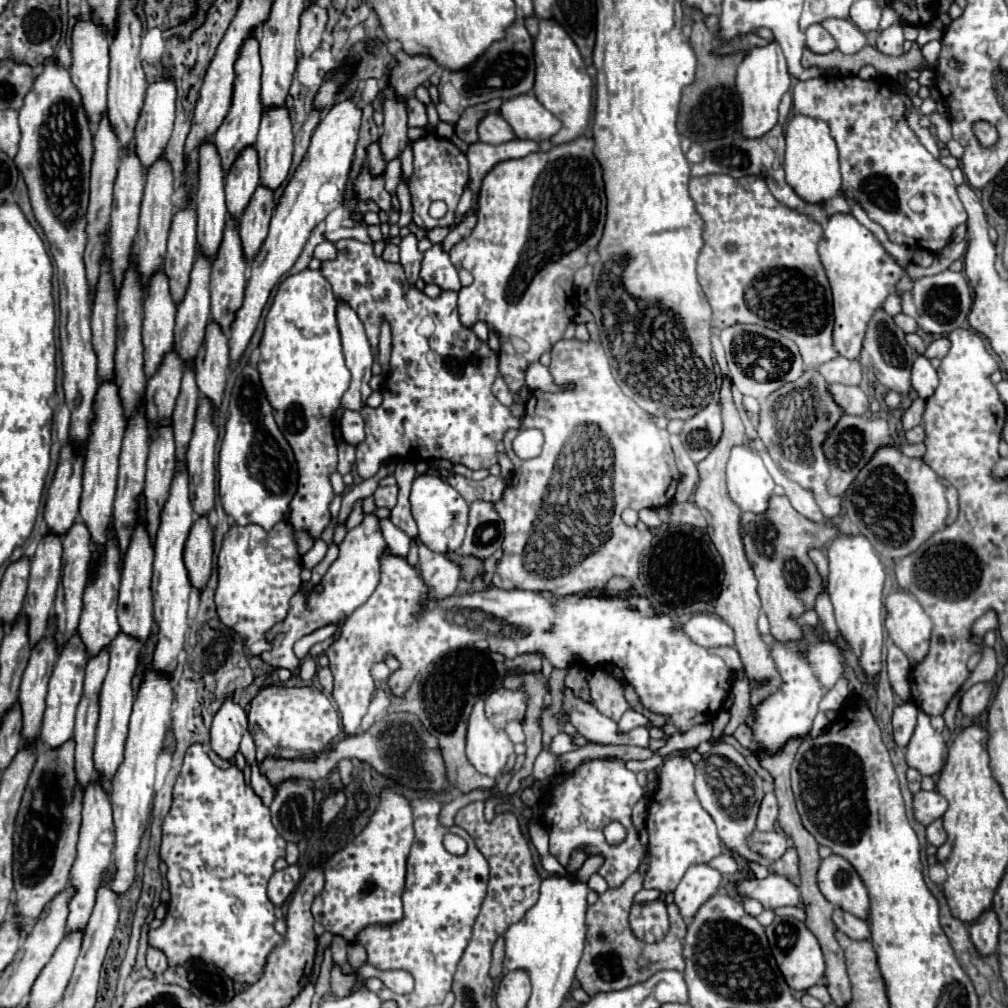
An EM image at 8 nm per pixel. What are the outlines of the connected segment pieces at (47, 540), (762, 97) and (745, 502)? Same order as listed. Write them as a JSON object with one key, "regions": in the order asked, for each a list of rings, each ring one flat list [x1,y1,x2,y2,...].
{"regions":[[[46,534,36,550,36,556,32,558,32,568,30,568,30,582,28,582,28,592,24,598,24,618,28,618,28,638,32,638,32,646,36,646,36,642,40,642,40,638,44,638,44,634,48,632,48,618,52,614,52,606,54,606,54,596,56,596,56,588,60,582,60,568,62,568,62,542,58,536,54,534]],[[770,42,764,48,754,48,738,66,736,90,742,100,742,134,746,138,760,138,770,132,778,122,778,106,784,92,790,90,792,78,788,74,786,58,778,42]],[[736,446,726,466,726,484,732,502,742,512,764,514,774,492,774,480,762,458,746,446]]]}

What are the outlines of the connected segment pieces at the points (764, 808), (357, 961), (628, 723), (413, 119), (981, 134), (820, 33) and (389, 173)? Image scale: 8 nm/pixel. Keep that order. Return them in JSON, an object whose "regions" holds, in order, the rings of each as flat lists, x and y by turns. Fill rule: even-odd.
{"regions":[[[770,792,764,796,760,804,760,814,758,814,758,830,762,832,772,832,776,830,776,820,778,820,778,802,776,796]],[[354,944,354,952,352,952,352,950,348,952,348,960,350,960,352,970,360,968,360,966,366,962,366,950,364,950,360,944]],[[628,710,628,712,620,718,620,722,618,722,620,734,626,734,628,730,632,730,632,728,636,728,636,726,648,726,648,720,646,720,640,712,636,712,636,710]],[[410,96,406,98,406,104,408,104,408,126,418,126,418,128,424,128,428,124,428,116,426,116,426,106]],[[976,122,972,130,974,130,974,136,978,138,980,146,984,146,984,148,990,148,990,146,994,146,998,142,996,128,992,124,988,124,988,122]],[[812,24,806,30,806,46,816,52,816,54,828,54,832,50,836,50,836,42,830,36,828,30,824,30,820,24]],[[392,160,386,168,386,174,384,174,384,180,386,180,386,190,390,194,396,194,396,186,400,184,402,180,402,168,400,168,400,160]]]}

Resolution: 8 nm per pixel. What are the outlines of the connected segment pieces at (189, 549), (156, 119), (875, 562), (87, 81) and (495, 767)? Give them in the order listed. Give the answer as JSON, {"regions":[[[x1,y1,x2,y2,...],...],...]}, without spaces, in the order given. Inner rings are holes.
{"regions":[[[198,518,190,530,184,550,184,562,194,586,204,588,212,570,212,530,208,518]],[[154,82,146,90,144,108,136,126,134,146,144,170,164,156,174,124,176,88,172,82]],[[840,534,828,546,828,594,834,606,834,616,840,634,850,650,856,654,860,670,864,670,866,682,874,684,882,670,882,642,884,642,884,614,882,614,882,586,884,566,874,552,872,544,864,536]],[[78,22,72,32,72,82,76,90,80,90,82,102,84,102,84,114,88,114,88,122,96,126,100,122,100,114,106,112,106,84,108,84,108,44,110,34,108,28,96,26,94,22]],[[484,700,474,704,468,722,468,736,466,736,466,756,472,766,490,778,498,778,502,772,508,756,514,752,514,744,508,734,492,722,488,722,484,714]]]}

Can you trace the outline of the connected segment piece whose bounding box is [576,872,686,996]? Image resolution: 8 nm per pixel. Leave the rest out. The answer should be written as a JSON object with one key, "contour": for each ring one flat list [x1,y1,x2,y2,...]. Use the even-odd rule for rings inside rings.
{"contour":[[634,872,620,888,606,890,600,894,598,902,588,908,586,912,586,946,584,956,578,964,576,978,582,986,582,990,590,996,598,992,610,992,610,990,622,990,632,984,638,984,652,974,646,972,658,972,658,970,684,970,684,956,682,956,682,940,686,936,686,924,678,912,678,908,672,904,672,918,670,918,670,930,664,936,664,940,648,944,634,936,628,914,632,906,632,898,638,890,642,890,644,876,640,872]]}

